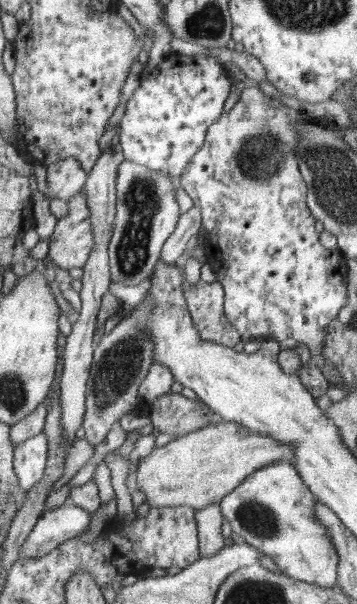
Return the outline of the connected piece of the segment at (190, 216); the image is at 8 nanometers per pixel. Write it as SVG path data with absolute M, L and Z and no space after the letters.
M195 204L184 213L180 214L176 231L165 243L162 251L162 261L174 265L176 260L190 248L195 240L198 231L203 227L202 210Z

